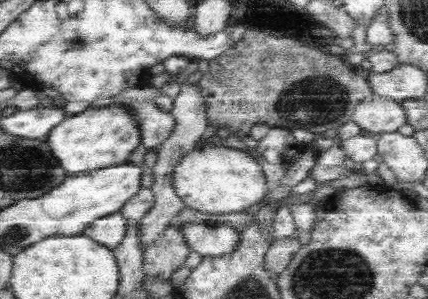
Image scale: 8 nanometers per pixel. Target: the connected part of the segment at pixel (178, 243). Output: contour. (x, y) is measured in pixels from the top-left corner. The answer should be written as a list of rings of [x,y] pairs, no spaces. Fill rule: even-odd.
[[[165,228],[154,242],[148,243],[143,250],[143,272],[146,277],[171,283],[171,276],[186,266],[191,250],[182,237],[183,229]]]

